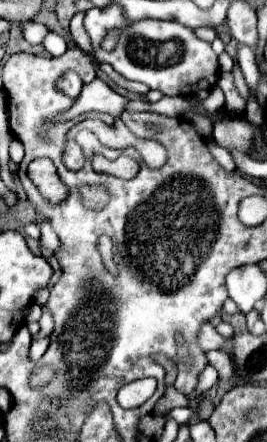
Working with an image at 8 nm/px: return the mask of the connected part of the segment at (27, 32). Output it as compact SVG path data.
M20 25L20 33L30 45L40 45L48 29L44 25Z

